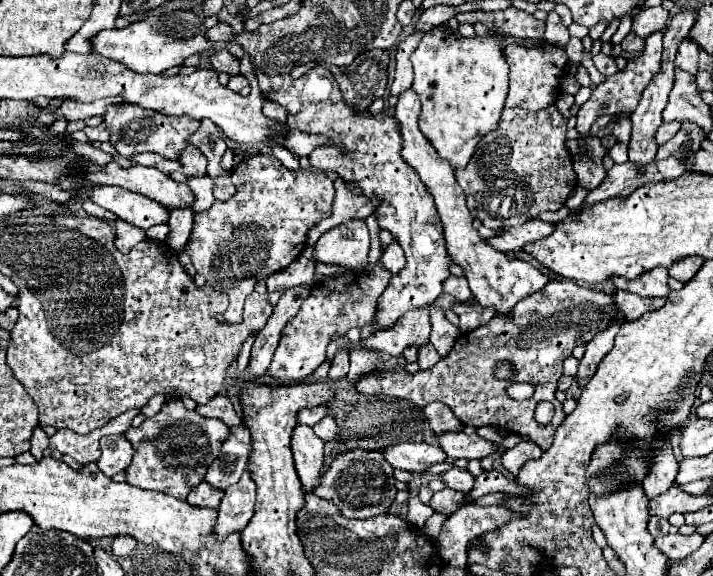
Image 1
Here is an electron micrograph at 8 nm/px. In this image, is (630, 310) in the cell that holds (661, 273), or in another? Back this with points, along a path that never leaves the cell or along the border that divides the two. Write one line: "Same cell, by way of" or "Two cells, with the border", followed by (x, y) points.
Two cells, with the border (617, 289), (625, 290), (626, 292), (637, 294), (641, 297), (666, 299)

